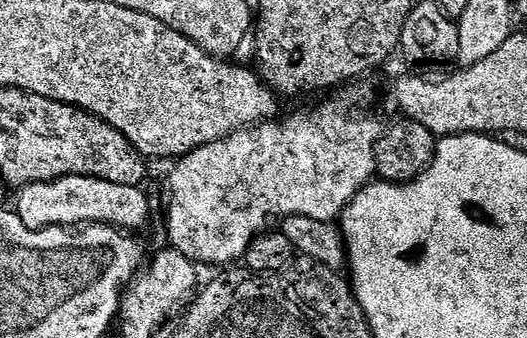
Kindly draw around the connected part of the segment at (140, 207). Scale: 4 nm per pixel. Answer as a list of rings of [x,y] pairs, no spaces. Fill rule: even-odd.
[[[65,176],[43,184],[27,184],[17,193],[16,211],[29,228],[60,228],[80,224],[112,224],[115,228],[142,228],[150,216],[150,204],[141,187],[120,186],[91,176]]]

